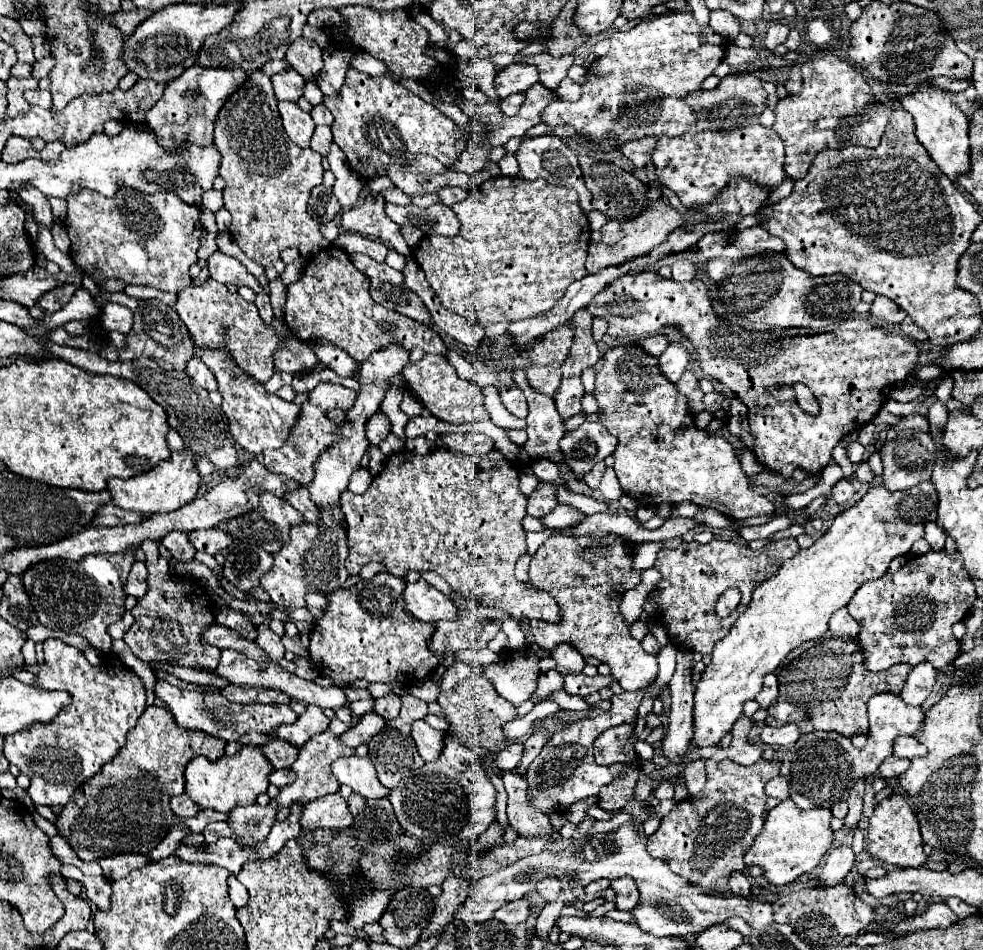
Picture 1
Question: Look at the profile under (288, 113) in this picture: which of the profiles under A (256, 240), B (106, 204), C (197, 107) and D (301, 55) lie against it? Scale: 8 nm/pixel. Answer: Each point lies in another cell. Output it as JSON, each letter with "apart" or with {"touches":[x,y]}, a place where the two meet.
{"A":{"touches":[285,130]},"B":"apart","C":"apart","D":"apart"}

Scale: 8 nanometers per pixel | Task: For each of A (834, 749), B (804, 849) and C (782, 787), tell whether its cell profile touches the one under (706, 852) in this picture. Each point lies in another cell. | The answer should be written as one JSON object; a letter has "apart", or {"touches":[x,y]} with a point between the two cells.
{"A":{"touches":[780,765]},"B":{"touches":[753,840]},"C":{"touches":[767,782]}}

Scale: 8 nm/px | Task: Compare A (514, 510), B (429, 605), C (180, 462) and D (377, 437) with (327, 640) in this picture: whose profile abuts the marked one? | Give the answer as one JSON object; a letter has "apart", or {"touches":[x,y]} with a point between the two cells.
{"A":{"touches":[394,574]},"B":{"touches":[410,612]},"C":"apart","D":"apart"}

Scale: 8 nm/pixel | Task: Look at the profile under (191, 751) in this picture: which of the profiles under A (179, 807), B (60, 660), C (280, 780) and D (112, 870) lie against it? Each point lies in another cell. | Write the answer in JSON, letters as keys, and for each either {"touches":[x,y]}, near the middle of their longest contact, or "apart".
{"A":{"touches":[170,805]},"B":{"touches":[108,761]},"C":"apart","D":{"touches":[122,853]}}

